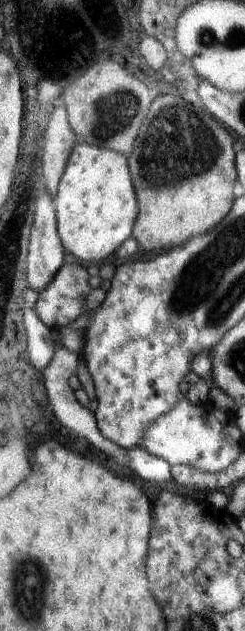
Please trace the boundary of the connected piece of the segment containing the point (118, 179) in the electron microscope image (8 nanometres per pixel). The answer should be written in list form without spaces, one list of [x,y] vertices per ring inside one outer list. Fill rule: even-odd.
[[[77,142],[57,186],[57,231],[66,252],[98,264],[112,256],[132,234],[138,214],[136,193],[123,154]]]

